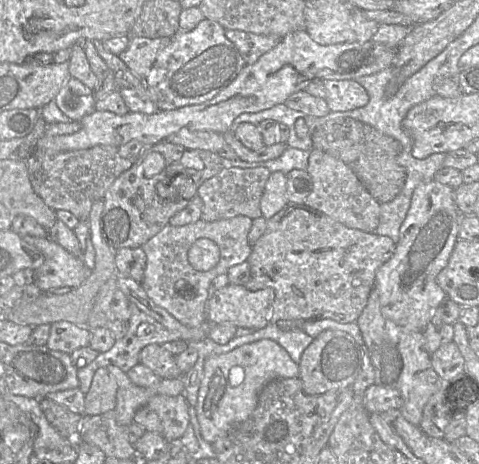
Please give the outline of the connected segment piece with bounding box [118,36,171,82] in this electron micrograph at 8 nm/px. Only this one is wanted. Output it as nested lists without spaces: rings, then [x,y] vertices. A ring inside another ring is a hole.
[[[130,36],[127,49],[118,56],[144,82],[144,78],[149,73],[158,54],[170,41],[171,37],[146,38]]]

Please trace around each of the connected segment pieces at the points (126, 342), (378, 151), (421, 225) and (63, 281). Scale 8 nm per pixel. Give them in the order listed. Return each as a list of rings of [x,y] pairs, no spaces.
[[[130,303],[130,312],[131,316],[128,320],[129,328],[125,336],[123,338],[117,339],[110,350],[99,353],[94,361],[85,367],[78,369],[79,388],[85,395],[89,391],[93,376],[99,368],[114,365],[119,367],[123,372],[127,373],[133,366],[140,363],[140,352],[147,345],[162,345],[166,342],[181,340],[181,337],[178,333],[174,333],[166,329],[154,318],[140,310],[136,304]]]
[[[350,117],[328,120],[314,130],[312,143],[349,166],[380,204],[392,201],[404,186],[406,169],[398,163],[400,142],[368,124]]]
[[[436,180],[419,184],[412,195],[407,216],[400,227],[399,240],[393,256],[376,273],[374,288],[380,300],[383,316],[395,324],[413,331],[424,331],[432,315],[447,296],[436,281],[437,275],[448,264],[451,253],[458,241],[459,215],[462,215],[454,200],[452,187]]]
[[[25,236],[23,239],[44,256],[43,264],[35,270],[34,280],[41,291],[54,291],[60,287],[76,288],[90,275],[91,269],[81,257],[73,255],[49,236]]]

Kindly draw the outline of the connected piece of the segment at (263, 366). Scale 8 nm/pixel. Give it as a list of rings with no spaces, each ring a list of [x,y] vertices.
[[[270,339],[258,340],[225,354],[207,357],[195,406],[202,437],[209,444],[223,439],[235,426],[251,416],[257,407],[258,396],[268,382],[297,377],[299,365],[284,348]]]

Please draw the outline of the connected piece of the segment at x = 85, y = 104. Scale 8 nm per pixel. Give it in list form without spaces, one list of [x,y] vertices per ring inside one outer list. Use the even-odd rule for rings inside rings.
[[[70,76],[56,95],[55,102],[70,120],[80,121],[94,110],[94,91]]]

